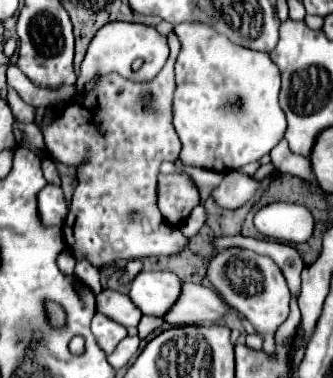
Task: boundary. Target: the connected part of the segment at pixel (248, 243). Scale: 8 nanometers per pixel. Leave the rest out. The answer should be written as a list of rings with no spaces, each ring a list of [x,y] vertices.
[[[242,235],[218,237],[214,241],[214,247],[216,249],[240,247],[240,249],[252,249],[254,253],[260,253],[260,255],[268,255],[284,273],[290,291],[300,291],[300,273],[304,269],[304,263],[302,263],[302,257],[298,255],[296,249],[292,249],[288,245],[272,243],[272,241],[258,241],[252,237],[242,237]]]

